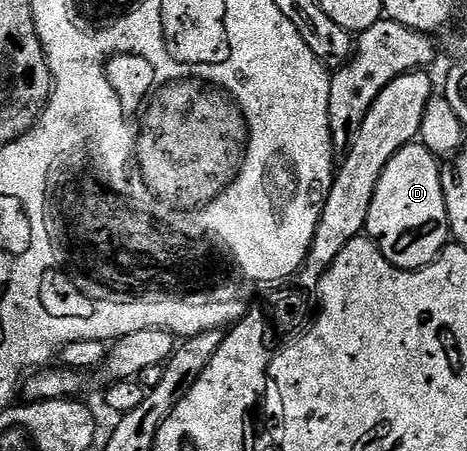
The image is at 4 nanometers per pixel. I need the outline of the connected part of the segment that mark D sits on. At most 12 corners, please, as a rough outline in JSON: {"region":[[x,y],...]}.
{"region":[[402,146],[366,233],[402,270],[428,266],[451,225],[440,159]]}

